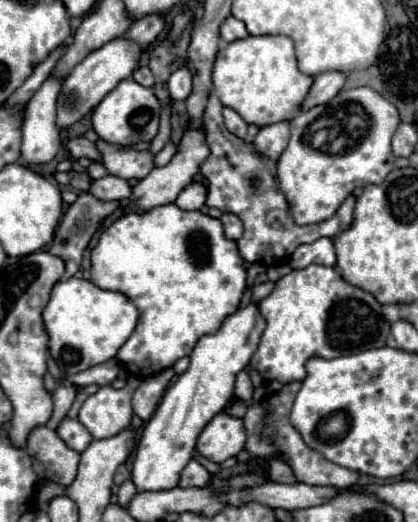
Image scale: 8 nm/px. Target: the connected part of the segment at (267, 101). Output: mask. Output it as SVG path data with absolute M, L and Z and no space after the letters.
M247 36L243 40L229 42L219 50L213 66L213 92L219 96L221 104L233 108L247 124L257 124L259 128L265 124L275 124L277 120L291 120L297 114L297 104L305 100L309 84L313 84L313 76L299 72L293 40L287 36Z

